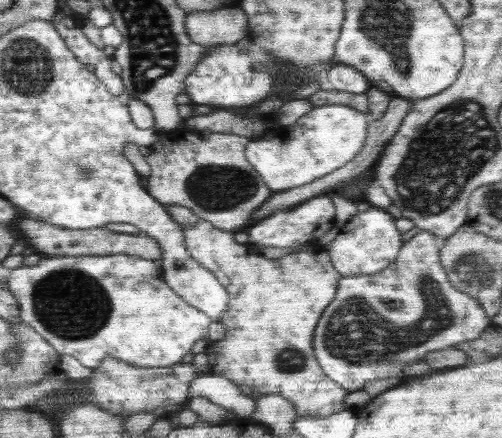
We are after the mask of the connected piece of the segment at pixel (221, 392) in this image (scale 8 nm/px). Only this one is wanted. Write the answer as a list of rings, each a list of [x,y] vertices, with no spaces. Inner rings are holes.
[[[206,372],[190,382],[189,398],[202,396],[226,410],[232,410],[236,417],[249,418],[256,410],[256,401],[242,392],[241,386],[225,376]]]

